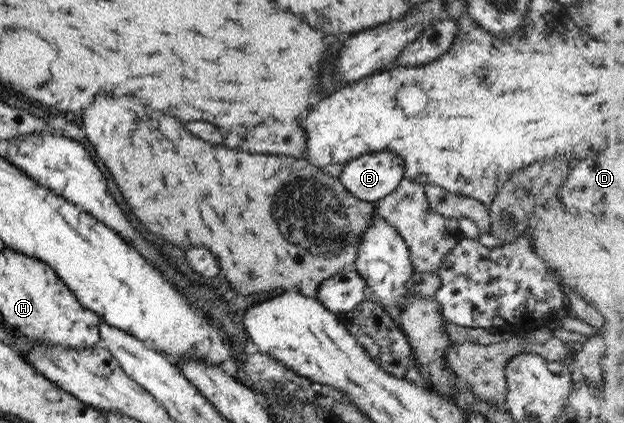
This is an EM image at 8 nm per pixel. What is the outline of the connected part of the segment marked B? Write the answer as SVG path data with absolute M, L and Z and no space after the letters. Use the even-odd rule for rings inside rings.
M367 153L343 164L339 182L349 195L364 202L377 202L404 179L403 161L389 153Z

